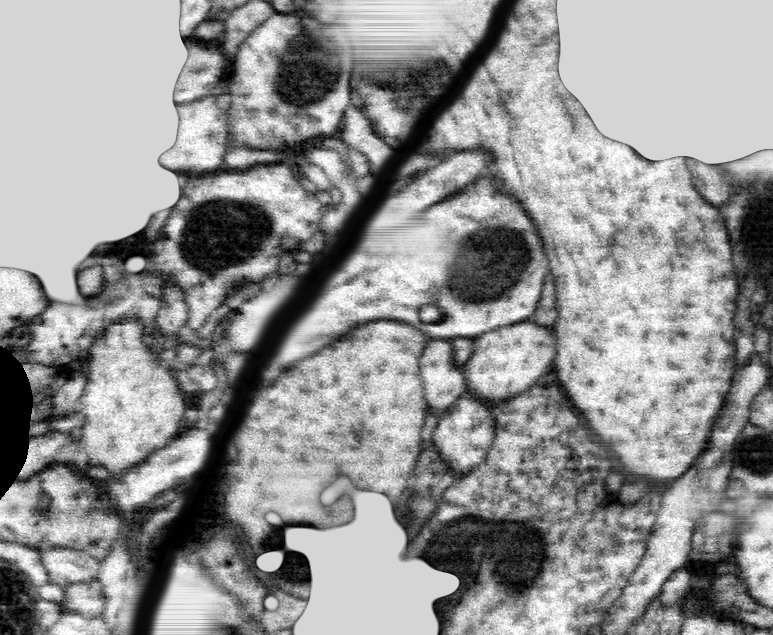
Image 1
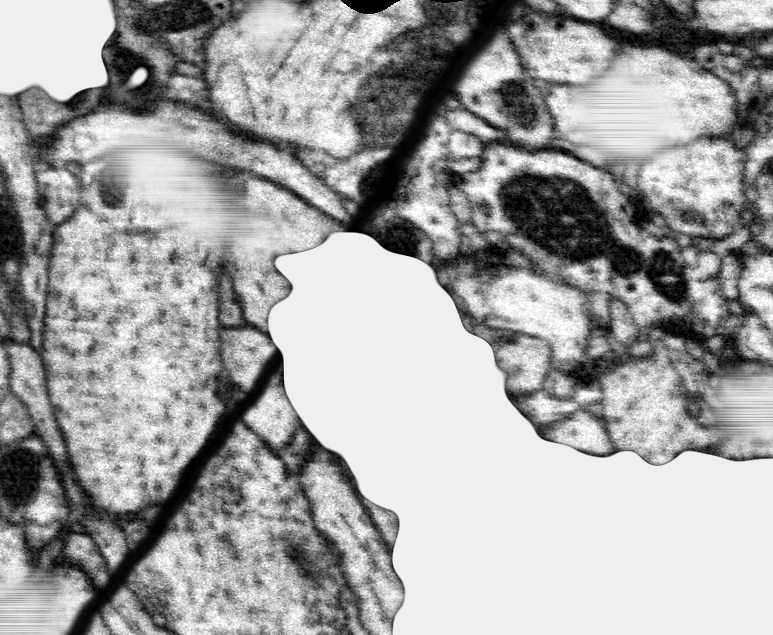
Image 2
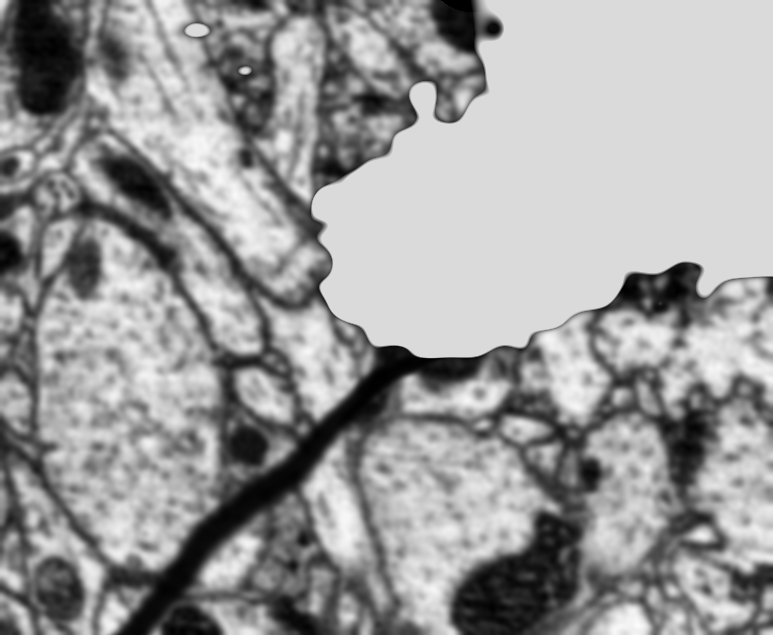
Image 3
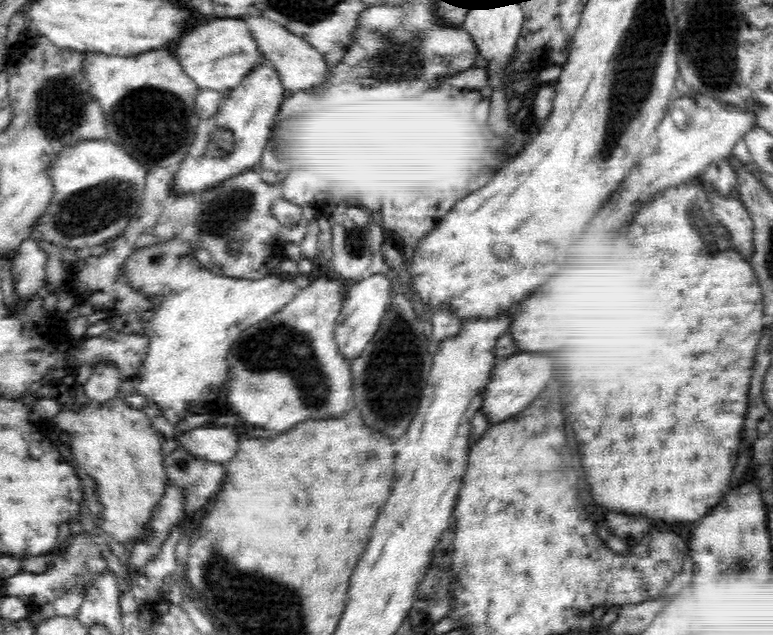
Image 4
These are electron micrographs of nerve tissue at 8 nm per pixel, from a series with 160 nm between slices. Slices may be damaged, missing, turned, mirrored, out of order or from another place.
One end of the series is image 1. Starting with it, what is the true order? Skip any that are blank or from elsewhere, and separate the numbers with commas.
1, 2, 4, 3

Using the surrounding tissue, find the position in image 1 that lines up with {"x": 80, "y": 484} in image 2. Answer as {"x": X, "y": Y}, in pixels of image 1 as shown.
{"x": 703, "y": 469}

